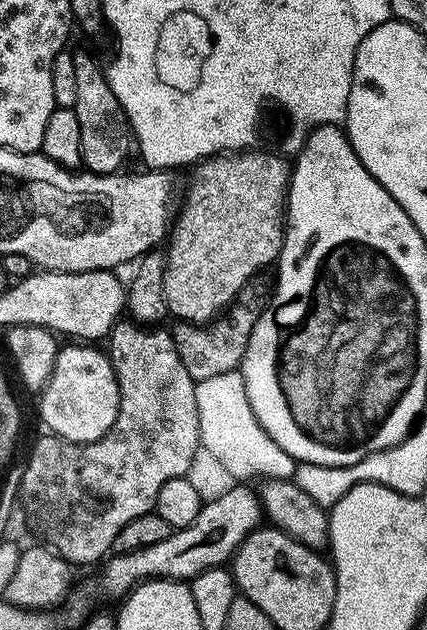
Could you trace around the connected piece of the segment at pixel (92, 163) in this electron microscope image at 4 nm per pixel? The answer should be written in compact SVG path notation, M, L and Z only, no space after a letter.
M75 51L77 97L74 106L76 118L80 118L80 146L82 147L83 167L93 175L117 175L132 152L132 129L120 98L110 85L110 78L105 67L102 68L86 52Z

